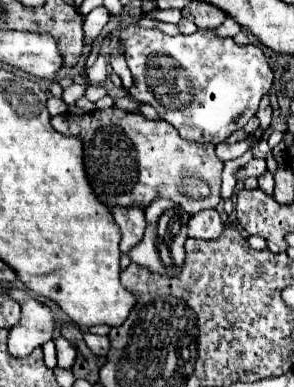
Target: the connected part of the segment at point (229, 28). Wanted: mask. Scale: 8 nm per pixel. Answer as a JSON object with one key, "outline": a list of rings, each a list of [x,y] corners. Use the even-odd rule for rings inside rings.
{"outline":[[[229,16],[229,18],[227,18],[227,20],[225,20],[225,22],[219,26],[219,28],[215,28],[213,32],[215,32],[217,36],[231,38],[231,36],[235,36],[239,30],[241,30],[241,26],[235,22],[235,18],[231,18],[231,16]]]}

